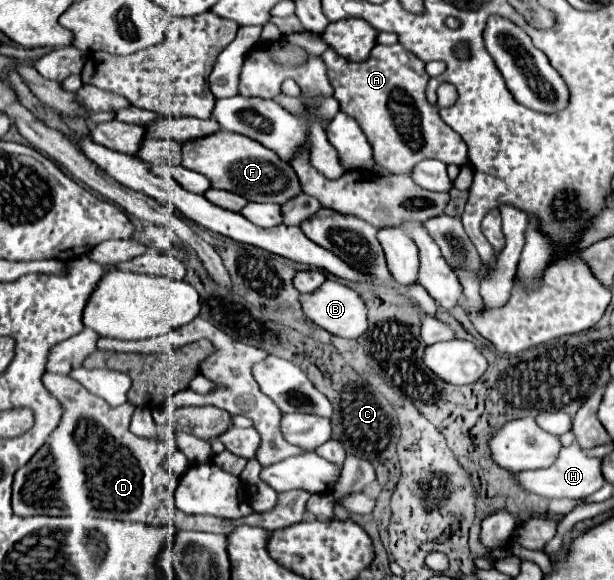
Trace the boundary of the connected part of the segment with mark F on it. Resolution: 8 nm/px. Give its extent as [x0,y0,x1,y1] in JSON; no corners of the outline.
[182,130,302,204]

